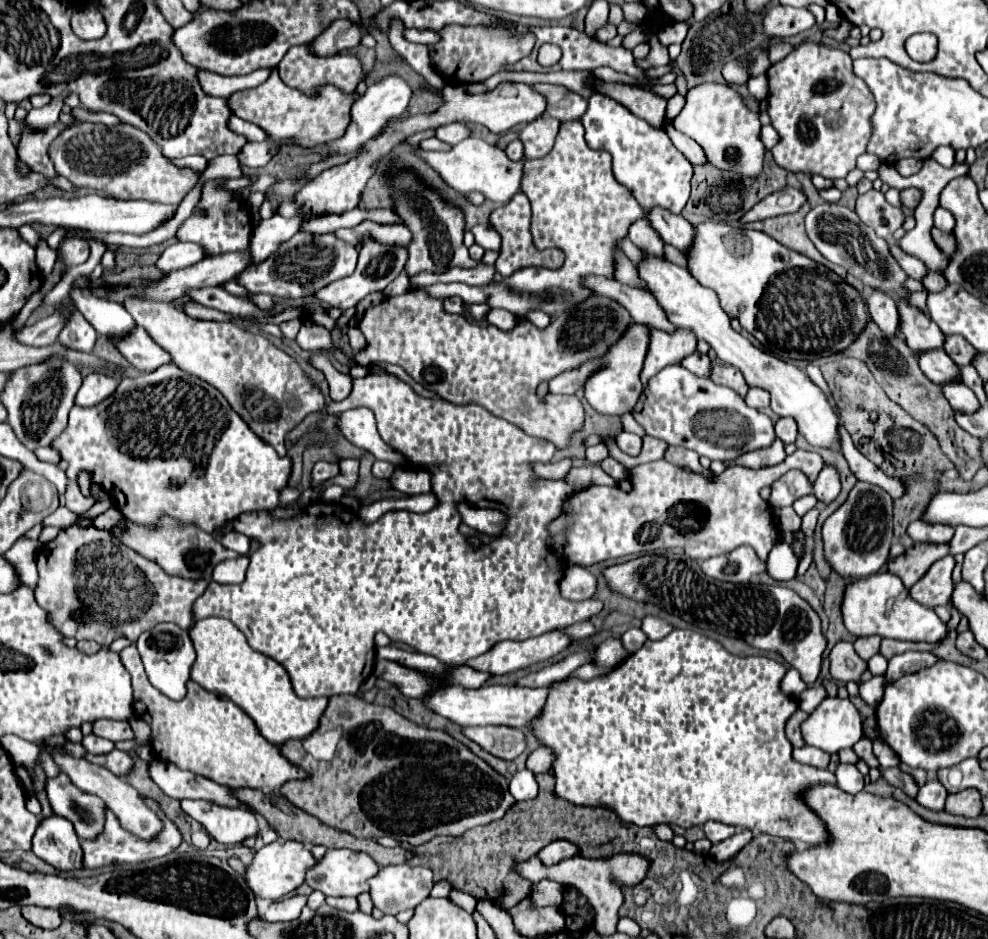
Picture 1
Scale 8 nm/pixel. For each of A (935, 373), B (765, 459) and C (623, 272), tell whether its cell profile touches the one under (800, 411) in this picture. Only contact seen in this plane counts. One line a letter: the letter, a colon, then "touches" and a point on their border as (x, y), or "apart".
A: apart
B: apart
C: touches (639, 276)

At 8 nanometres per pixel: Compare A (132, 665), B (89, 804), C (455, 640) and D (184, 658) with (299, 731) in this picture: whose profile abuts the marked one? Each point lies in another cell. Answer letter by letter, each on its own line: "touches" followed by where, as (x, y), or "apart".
A: touches (239, 707)
B: apart
C: touches (263, 655)
D: touches (195, 653)

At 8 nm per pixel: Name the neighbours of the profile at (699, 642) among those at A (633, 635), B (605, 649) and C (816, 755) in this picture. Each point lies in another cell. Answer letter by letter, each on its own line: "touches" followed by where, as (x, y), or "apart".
A: touches (639, 648)
B: touches (622, 661)
C: touches (806, 763)

